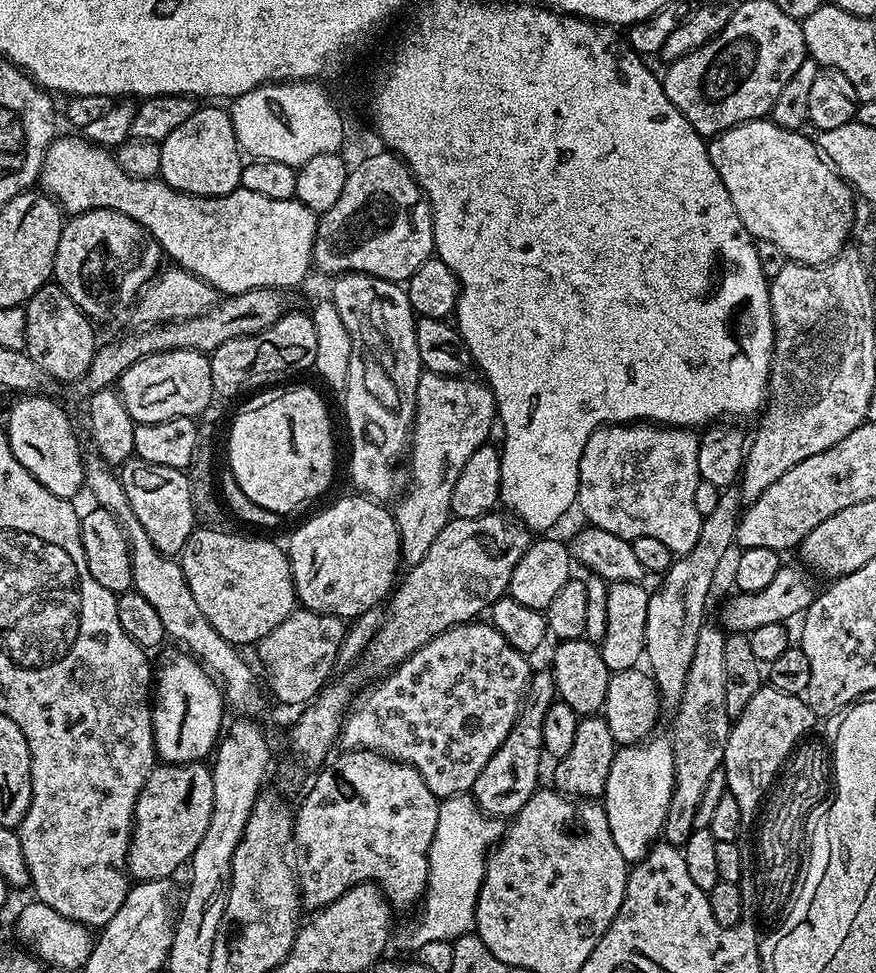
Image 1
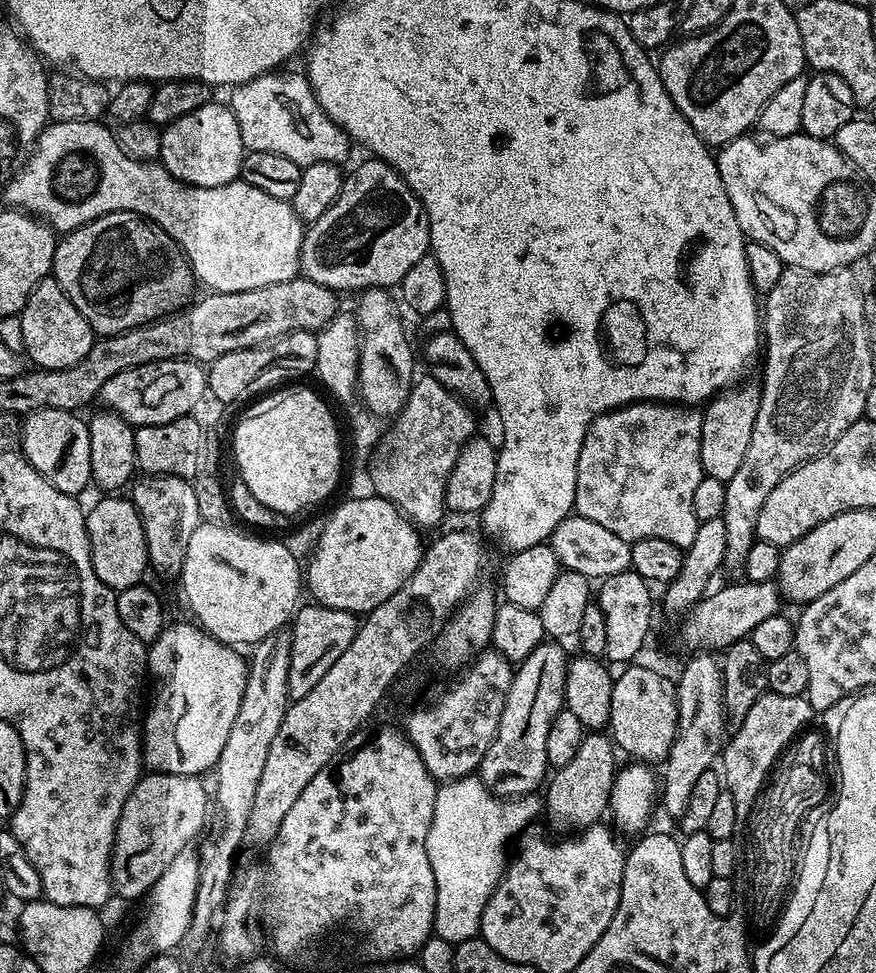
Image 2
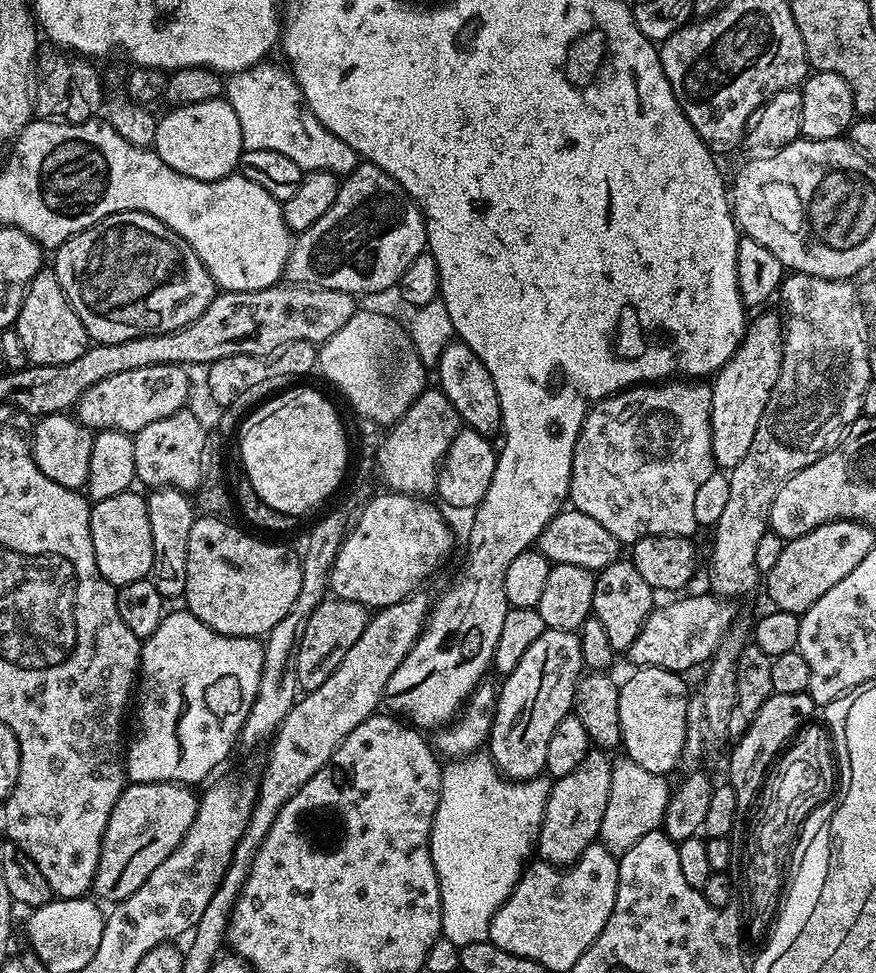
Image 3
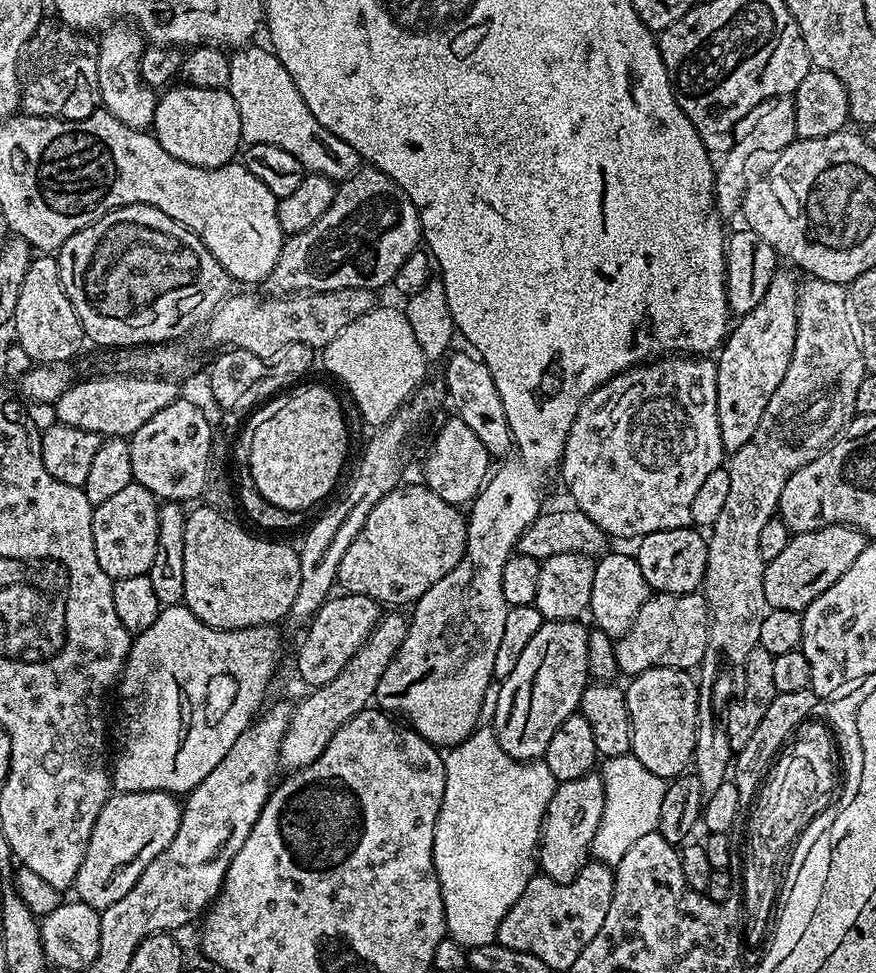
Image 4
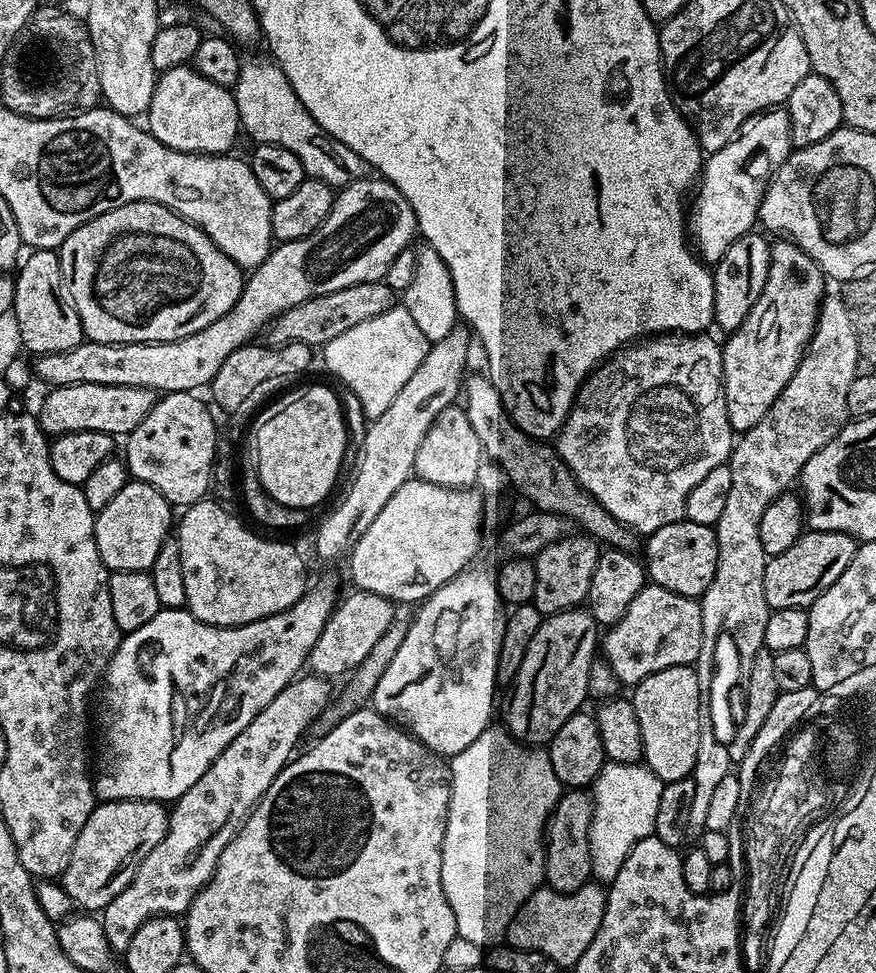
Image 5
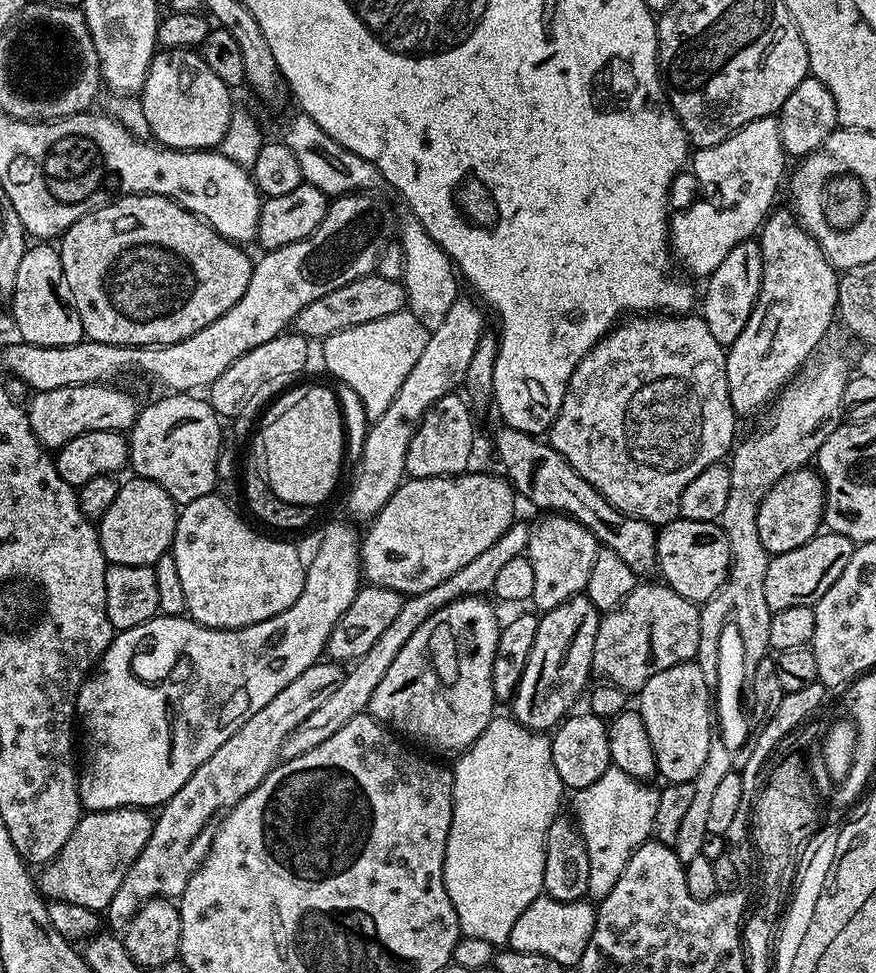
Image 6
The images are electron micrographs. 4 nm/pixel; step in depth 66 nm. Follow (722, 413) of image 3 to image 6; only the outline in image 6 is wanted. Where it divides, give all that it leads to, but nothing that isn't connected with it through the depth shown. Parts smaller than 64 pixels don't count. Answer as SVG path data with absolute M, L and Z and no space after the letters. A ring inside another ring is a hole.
M773 211L758 233L758 243L762 250L760 293L750 322L726 348L730 402L741 417L758 411L763 404L771 405L781 389L801 371L799 368L823 342L832 320L837 319L839 302L841 277L837 269L791 211Z

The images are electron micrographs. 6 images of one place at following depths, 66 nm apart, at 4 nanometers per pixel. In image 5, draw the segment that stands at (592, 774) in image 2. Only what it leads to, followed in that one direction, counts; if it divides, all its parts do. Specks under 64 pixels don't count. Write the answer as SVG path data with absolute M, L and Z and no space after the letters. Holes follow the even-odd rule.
M568 790L554 806L546 825L544 846L544 878L547 887L556 892L573 892L593 879L590 858L590 822L592 821L592 797L584 790Z

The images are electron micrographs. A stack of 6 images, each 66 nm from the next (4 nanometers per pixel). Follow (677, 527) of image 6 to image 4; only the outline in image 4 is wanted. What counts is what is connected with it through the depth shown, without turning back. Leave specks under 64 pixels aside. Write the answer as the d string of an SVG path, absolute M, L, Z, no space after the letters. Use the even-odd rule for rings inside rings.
M689 526L678 530L658 530L654 534L639 537L634 555L638 566L642 566L642 574L653 593L669 592L681 596L687 592L695 592L703 585L708 561L708 542L705 533L700 532L703 531Z

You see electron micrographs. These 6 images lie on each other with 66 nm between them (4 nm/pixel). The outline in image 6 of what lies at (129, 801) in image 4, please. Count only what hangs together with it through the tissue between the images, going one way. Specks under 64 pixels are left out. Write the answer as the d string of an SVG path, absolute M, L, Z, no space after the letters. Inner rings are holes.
M115 808L81 815L78 826L74 826L74 834L66 838L66 846L39 869L41 896L103 913L118 886L122 886L122 878L126 878L130 866L134 866L146 842L150 842L153 823L153 817L143 808Z

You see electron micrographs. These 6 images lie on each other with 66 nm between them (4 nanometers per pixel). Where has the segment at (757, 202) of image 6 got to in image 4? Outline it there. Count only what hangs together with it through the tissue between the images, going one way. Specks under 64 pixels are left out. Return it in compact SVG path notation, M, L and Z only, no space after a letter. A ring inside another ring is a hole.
M780 98L775 101L767 110L761 111L755 117L756 125L733 143L729 152L723 153L721 162L716 168L716 210L721 217L728 218L741 211L744 203L744 194L748 190L750 176L744 171L748 168L748 159L755 152L772 152L779 154L786 146L790 146L796 141L796 102L792 98ZM773 107L773 108L772 108ZM772 108L772 109L771 109ZM768 111L769 112L764 112ZM764 112L764 113L763 113ZM761 115L761 116L760 116ZM760 116L760 117L759 117Z

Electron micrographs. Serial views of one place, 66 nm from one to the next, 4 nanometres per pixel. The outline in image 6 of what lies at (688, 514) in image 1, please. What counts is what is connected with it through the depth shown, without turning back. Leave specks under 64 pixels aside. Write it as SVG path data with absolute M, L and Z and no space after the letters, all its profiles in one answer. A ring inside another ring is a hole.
M648 314L643 318L621 319L599 344L584 355L582 362L578 362L568 383L566 398L558 410L556 421L552 423L550 443L582 478L586 478L586 482L590 482L590 486L594 486L594 490L598 490L598 494L602 494L602 498L606 498L606 502L610 502L610 506L653 526L663 526L680 516L680 499L687 484L698 478L706 466L721 463L729 455L737 439L736 420L738 413L730 402L726 382L726 348L714 339L714 334L710 334L710 326L706 326L706 322L696 314Z

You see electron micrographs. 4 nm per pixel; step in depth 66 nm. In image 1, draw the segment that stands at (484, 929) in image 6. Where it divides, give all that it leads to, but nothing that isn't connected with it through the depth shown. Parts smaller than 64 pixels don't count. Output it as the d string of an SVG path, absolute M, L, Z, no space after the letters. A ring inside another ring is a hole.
M471 795L449 796L439 801L438 826L428 851L428 885L419 905L420 917L409 932L397 931L394 948L415 953L426 942L453 941L476 927L476 903L484 881L490 849L502 835L502 824L483 812Z

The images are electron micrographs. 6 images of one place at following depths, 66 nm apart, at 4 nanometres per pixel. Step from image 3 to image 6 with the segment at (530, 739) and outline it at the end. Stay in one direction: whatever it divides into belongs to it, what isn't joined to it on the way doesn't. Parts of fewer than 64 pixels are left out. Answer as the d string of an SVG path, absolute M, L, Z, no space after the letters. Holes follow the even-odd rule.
M585 593L571 596L566 602L556 606L554 610L540 616L538 632L530 650L529 661L526 662L526 669L522 672L522 681L519 682L518 690L510 702L513 719L534 732L548 732L555 729L561 720L569 715L572 710L570 708L580 694L582 696L585 693L588 676L591 677L592 674L594 640L597 638L600 617L601 613Z

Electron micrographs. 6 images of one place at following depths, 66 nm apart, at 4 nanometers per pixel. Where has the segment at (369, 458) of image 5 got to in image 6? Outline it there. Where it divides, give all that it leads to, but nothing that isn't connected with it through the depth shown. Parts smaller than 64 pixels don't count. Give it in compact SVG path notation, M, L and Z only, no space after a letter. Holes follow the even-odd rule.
M457 298L448 307L446 318L435 325L426 342L426 350L422 350L422 355L418 357L418 362L414 362L410 374L406 374L406 382L402 382L386 414L371 421L365 434L360 464L352 480L356 481L348 492L350 515L367 521L380 512L382 506L386 506L388 499L400 489L406 479L406 450L416 427L420 425L420 419L430 406L434 406L434 402L438 402L438 398L453 395L463 385L466 366L470 366L470 358L474 358L474 350L478 350L478 342L486 332L484 316L480 313L481 305L475 299L472 300Z

